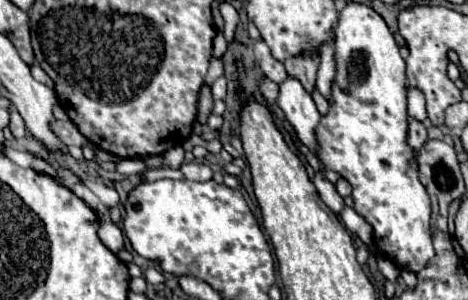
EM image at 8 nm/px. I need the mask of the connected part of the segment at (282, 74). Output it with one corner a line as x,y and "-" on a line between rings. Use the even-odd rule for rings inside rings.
257,40
255,46
253,46
253,54
255,54
255,60
259,64
259,68
263,70
263,74
267,78
271,78
273,82
281,84
285,78
287,78
287,72
283,68
283,62
275,60
267,48
267,44
263,40

